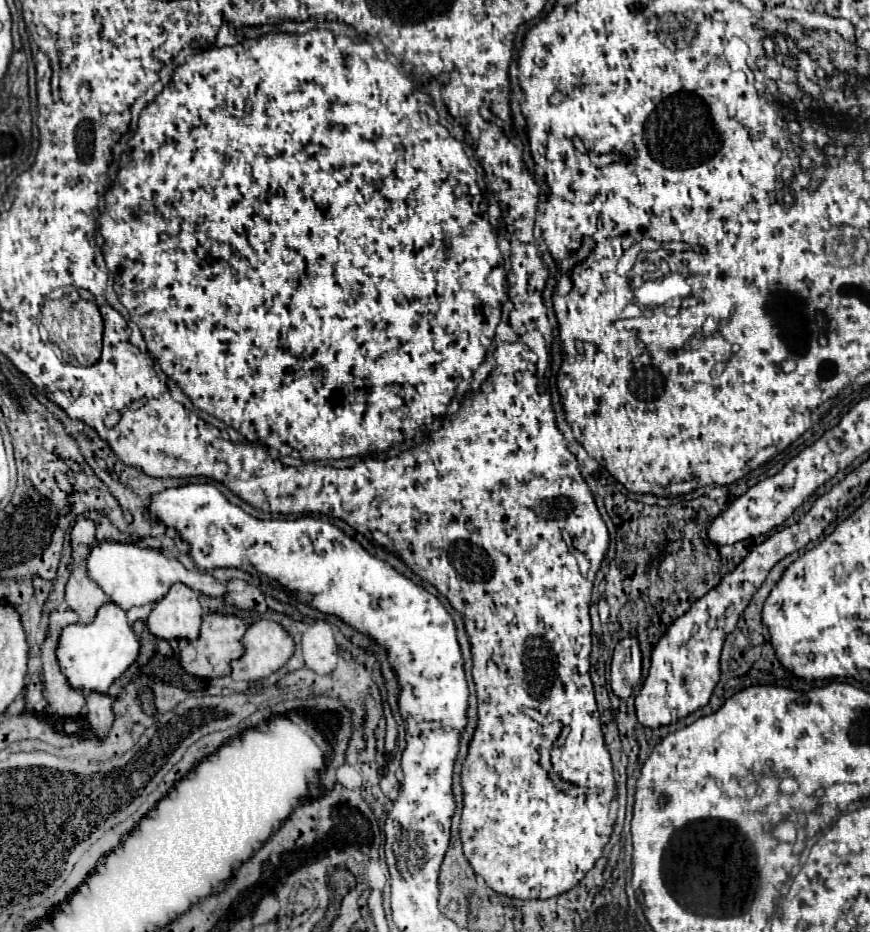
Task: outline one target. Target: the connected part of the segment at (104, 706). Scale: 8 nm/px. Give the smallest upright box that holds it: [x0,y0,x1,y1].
[86,693,114,739]

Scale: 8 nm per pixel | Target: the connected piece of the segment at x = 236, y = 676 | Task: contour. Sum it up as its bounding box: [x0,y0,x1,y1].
[230,619,294,681]

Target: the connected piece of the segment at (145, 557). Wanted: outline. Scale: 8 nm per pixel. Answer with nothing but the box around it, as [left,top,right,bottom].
[86,541,226,611]

